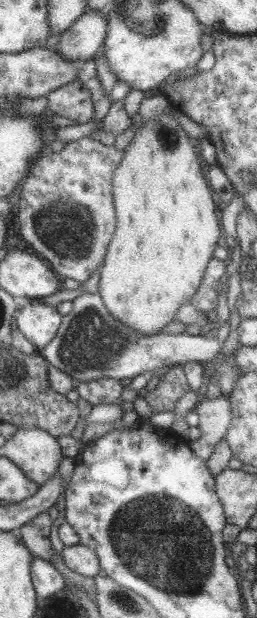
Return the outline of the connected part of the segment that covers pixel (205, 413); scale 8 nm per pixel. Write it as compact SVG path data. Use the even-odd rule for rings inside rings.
M222 395L211 400L202 397L193 410L198 415L200 436L190 443L190 448L195 457L206 461L217 442L226 436L231 421L230 401Z

